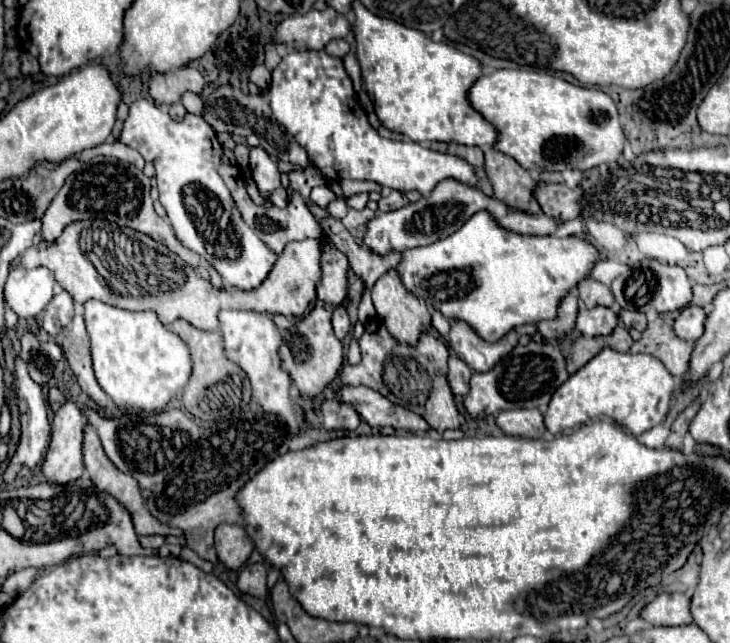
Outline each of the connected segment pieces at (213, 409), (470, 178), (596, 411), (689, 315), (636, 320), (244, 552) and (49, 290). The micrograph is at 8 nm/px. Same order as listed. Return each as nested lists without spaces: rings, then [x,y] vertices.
[[[186,320],[172,322],[170,330],[176,332],[188,344],[188,348],[192,352],[192,360],[194,360],[194,372],[192,372],[188,388],[184,390],[184,396],[182,396],[186,410],[200,420],[216,420],[222,416],[230,416],[238,408],[240,410],[246,408],[250,402],[250,382],[248,382],[248,376],[244,374],[244,370],[224,356],[222,334],[198,330]]]
[[[324,50],[290,52],[280,60],[272,70],[270,108],[276,120],[296,138],[308,152],[310,162],[328,180],[372,180],[398,192],[418,190],[422,196],[430,194],[444,178],[454,178],[470,186],[478,180],[474,168],[464,164],[458,156],[434,152],[416,142],[382,138],[378,130],[370,126],[364,108],[356,102],[356,92],[342,58],[330,56]]]
[[[604,348],[554,392],[544,422],[552,434],[562,434],[566,428],[580,426],[596,416],[606,416],[634,436],[640,436],[664,422],[674,390],[674,376],[658,358]]]
[[[686,306],[674,322],[674,332],[688,342],[696,342],[704,334],[706,312],[700,306]]]
[[[622,310],[622,312],[620,312],[620,320],[622,320],[622,324],[624,324],[628,330],[630,330],[630,328],[636,328],[636,330],[644,332],[646,326],[648,326],[648,318],[646,318],[646,314],[642,314],[642,312]]]
[[[220,524],[216,528],[216,552],[226,568],[238,570],[244,566],[252,550],[254,544],[250,542],[242,524]]]
[[[14,268],[4,286],[8,306],[20,318],[38,316],[54,296],[54,276],[48,268]]]

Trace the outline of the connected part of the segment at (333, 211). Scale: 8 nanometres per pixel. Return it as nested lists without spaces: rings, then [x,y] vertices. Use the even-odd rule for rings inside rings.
[[[338,196],[336,200],[332,200],[332,202],[328,204],[328,208],[326,208],[326,210],[328,210],[328,214],[330,214],[332,218],[338,218],[338,220],[340,220],[340,218],[344,218],[344,216],[346,216],[348,206],[346,206],[346,200]]]

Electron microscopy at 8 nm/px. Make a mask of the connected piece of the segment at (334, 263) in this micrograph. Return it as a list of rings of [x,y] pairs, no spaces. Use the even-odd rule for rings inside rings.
[[[334,248],[334,254],[326,254],[320,260],[322,264],[322,282],[318,288],[318,298],[324,302],[342,304],[348,296],[348,258]]]

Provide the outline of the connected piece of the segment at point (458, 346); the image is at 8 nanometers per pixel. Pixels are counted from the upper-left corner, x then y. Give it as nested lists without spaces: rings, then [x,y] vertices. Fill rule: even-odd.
[[[454,320],[448,334],[448,344],[470,368],[488,372],[496,366],[498,360],[502,360],[502,356],[512,352],[512,348],[518,344],[518,332],[512,330],[500,342],[490,344],[482,340],[466,322]]]

